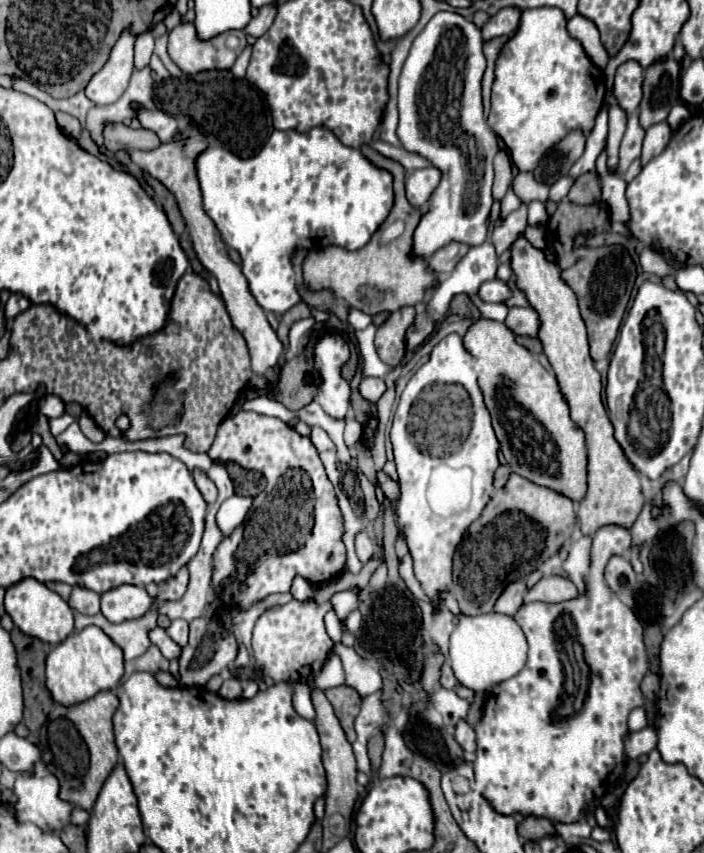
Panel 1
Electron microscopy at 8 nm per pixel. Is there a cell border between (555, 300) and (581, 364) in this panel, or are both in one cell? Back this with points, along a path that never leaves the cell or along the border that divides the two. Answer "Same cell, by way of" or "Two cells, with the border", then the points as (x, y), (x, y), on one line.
Same cell, by way of (570, 329)

